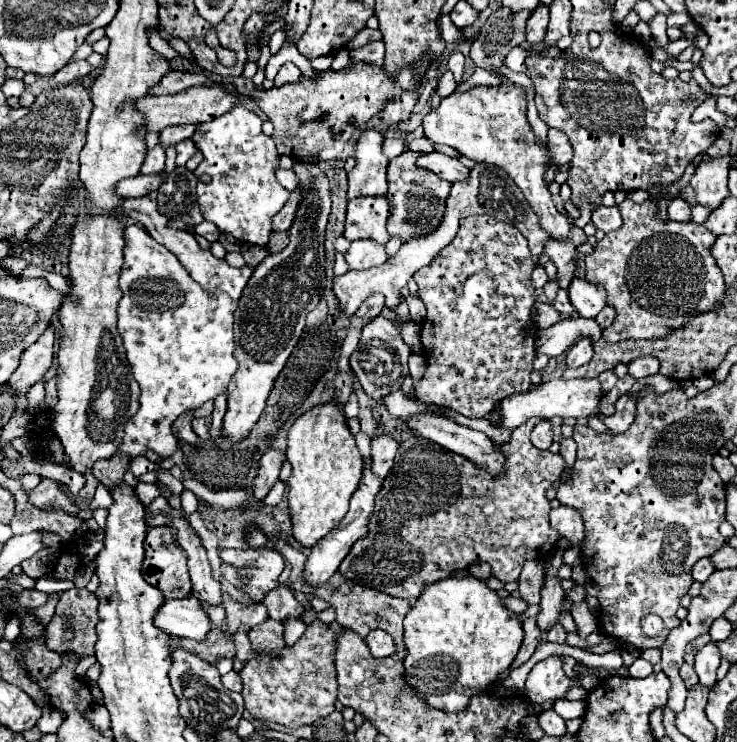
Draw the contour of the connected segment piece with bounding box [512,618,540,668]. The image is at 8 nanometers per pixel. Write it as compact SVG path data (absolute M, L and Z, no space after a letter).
M526 618L526 620L522 622L522 626L524 626L524 642L522 642L522 646L520 646L520 652L518 652L518 656L516 656L514 664L512 664L512 668L522 666L522 664L534 654L536 646L540 644L540 630L536 628L536 620L534 620L534 618Z

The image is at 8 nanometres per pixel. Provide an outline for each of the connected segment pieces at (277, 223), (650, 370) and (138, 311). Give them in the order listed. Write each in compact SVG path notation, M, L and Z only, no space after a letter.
M292 192L288 202L284 204L284 208L272 218L272 232L286 232L292 226L294 220L294 212L296 212L296 204L300 200L300 192Z
M636 358L628 364L628 374L632 378L646 378L650 374L656 374L660 368L658 358Z
M132 224L132 226L126 226L124 228L124 266L122 266L122 298L119 301L117 314L118 314L118 331L122 340L124 340L124 348L126 348L126 356L128 356L128 362L132 366L132 372L134 372L134 378L136 382L140 384L140 410L132 416L132 420L128 420L124 432L124 440L120 444L118 450L130 454L132 458L134 456L142 456L146 452L146 448L152 448L158 456L166 458L170 456L174 450L176 450L176 436L172 434L172 422L184 412L184 410L190 410L190 408L200 408L206 400L212 400L216 398L220 392L226 392L228 388L228 380L234 376L238 364L236 364L236 358L234 358L234 350L236 350L236 342L234 342L234 332L232 332L232 324L234 324L234 310L236 310L236 302L232 302L228 296L224 296L224 292L216 294L216 296L208 296L204 294L204 290L190 278L190 274L182 268L182 264L178 262L178 258L168 252L162 244L158 244L142 226L138 224Z

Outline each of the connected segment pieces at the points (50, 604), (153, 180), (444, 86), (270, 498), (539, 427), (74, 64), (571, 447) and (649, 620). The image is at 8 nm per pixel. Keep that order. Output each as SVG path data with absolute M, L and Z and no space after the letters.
M54 594L42 608L36 608L36 610L34 610L36 618L38 618L42 624L48 624L50 618L54 616L54 608L56 608L56 604L58 604L58 598L60 598L60 594Z
M138 174L134 178L124 178L116 184L116 196L118 198L140 198L140 196L146 196L148 192L152 190L158 190L160 188L160 180L162 176L144 176L144 174Z
M446 70L438 80L437 92L440 92L440 96L448 96L448 94L452 94L455 91L456 87L453 73L450 70Z
M278 480L274 486L272 486L272 490L268 492L268 496L264 498L264 504L278 504L282 498L284 498L284 494L286 494L286 482L282 482L282 480Z
M542 420L532 430L532 444L540 450L548 450L552 444L552 424L548 420Z
M72 60L54 74L54 80L58 84L72 84L74 80L86 78L90 72L92 72L92 66L86 60Z
M564 438L560 442L560 454L566 458L566 468L570 468L576 460L576 442L572 438Z
M648 614L642 618L642 632L648 636L648 638L656 638L660 636L660 632L664 630L664 622L660 616L656 614Z

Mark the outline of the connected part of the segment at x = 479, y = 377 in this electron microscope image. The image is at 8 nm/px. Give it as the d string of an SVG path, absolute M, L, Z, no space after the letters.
M468 216L460 220L460 230L454 240L444 246L426 268L416 272L418 296L428 310L420 332L428 366L424 378L416 382L416 396L422 402L452 408L468 418L484 418L492 412L500 396L524 392L524 388L532 386L530 374L536 356L532 306L536 296L530 274L536 264L530 256L526 238L512 224L498 222L492 216Z

